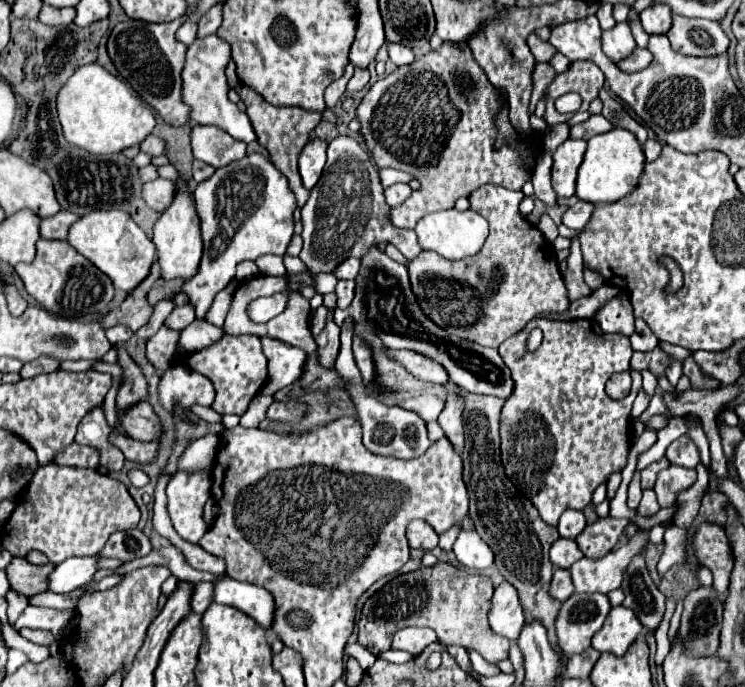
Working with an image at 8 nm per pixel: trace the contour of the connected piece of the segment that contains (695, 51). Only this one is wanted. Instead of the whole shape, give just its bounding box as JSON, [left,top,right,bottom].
[667,16,729,56]

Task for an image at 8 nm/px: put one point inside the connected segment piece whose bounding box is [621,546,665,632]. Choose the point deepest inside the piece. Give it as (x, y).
(641, 595)

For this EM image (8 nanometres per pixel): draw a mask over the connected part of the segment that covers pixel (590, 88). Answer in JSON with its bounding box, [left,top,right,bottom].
[545,60,605,126]

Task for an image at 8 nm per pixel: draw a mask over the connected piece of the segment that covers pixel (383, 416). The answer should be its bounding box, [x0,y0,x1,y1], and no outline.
[353,386,431,460]

